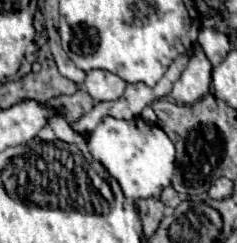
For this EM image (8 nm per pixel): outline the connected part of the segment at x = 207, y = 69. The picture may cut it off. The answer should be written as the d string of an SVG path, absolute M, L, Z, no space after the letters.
M196 50L186 70L182 72L180 80L174 84L170 96L180 104L194 104L210 90L212 82L210 76L212 76L212 64L208 62L202 50Z

